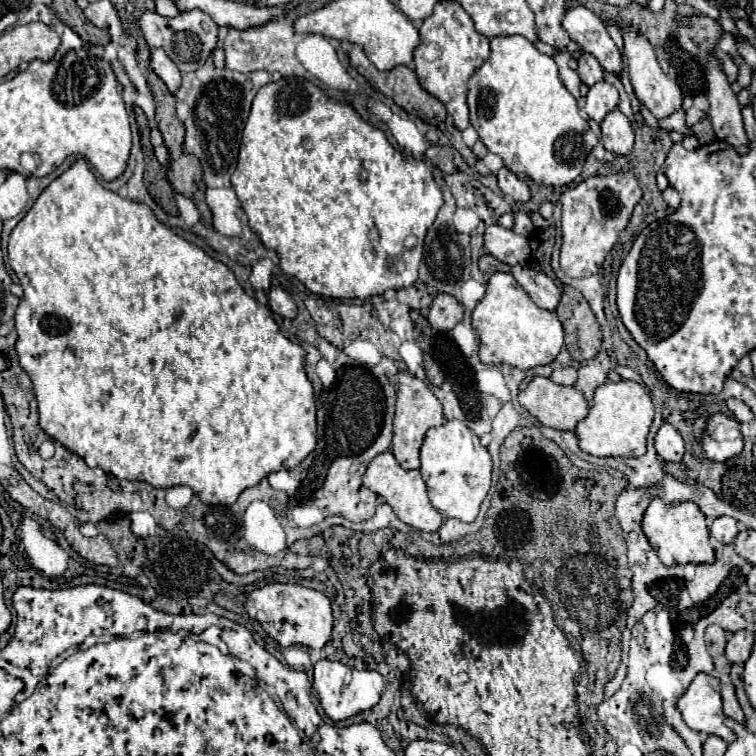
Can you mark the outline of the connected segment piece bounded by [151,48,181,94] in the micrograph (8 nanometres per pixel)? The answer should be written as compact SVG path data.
M153 48L151 50L151 68L157 72L157 76L165 82L167 90L171 94L175 94L179 90L181 84L181 72L179 68L173 64L173 60L161 50L161 48Z

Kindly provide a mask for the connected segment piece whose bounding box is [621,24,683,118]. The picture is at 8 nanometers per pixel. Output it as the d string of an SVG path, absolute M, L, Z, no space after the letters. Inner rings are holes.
M625 24L621 28L623 34L623 42L625 42L625 56L627 56L627 64L629 64L629 76L631 76L631 84L633 84L633 92L639 98L639 102L655 116L655 118L667 118L673 112L681 110L681 90L679 86L667 78L667 74L661 70L655 50L649 44L649 40L645 36L641 36L637 32L635 26Z

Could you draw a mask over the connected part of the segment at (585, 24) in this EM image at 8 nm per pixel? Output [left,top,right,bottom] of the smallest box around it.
[563,6,623,74]

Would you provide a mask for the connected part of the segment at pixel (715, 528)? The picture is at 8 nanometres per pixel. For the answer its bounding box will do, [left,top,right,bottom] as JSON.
[709,516,739,544]

